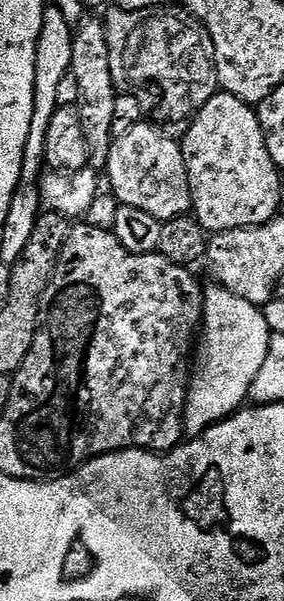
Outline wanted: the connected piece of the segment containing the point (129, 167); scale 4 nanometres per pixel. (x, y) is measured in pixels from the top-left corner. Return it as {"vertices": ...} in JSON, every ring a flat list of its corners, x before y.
{"vertices":[[148,120,137,123,130,128,127,135,117,137,112,144,107,169,112,170,112,190,121,207,131,207,141,210,168,224,173,218,183,218,193,209,192,180,188,177,188,161,185,158,183,145,176,142,168,134,163,134,156,126,151,126]]}

